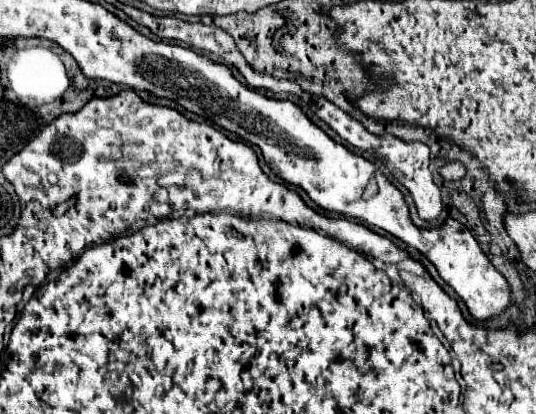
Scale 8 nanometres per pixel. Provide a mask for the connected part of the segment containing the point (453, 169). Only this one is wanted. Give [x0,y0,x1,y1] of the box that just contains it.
[439,162,465,180]

